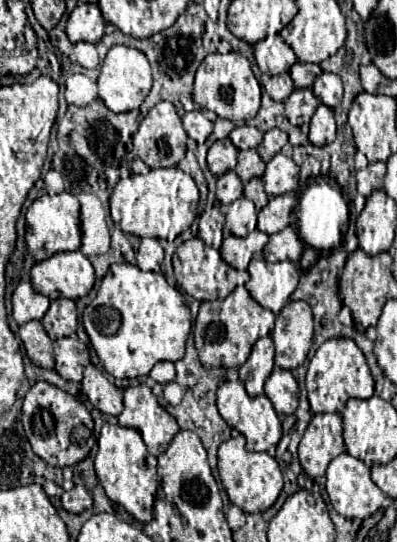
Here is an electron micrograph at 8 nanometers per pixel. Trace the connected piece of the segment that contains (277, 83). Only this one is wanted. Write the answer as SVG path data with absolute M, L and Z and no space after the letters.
M279 73L279 75L269 77L263 87L265 87L265 91L269 93L269 97L271 97L273 101L283 101L283 99L287 99L287 97L293 93L293 89L295 89L293 79L289 77L289 73Z

